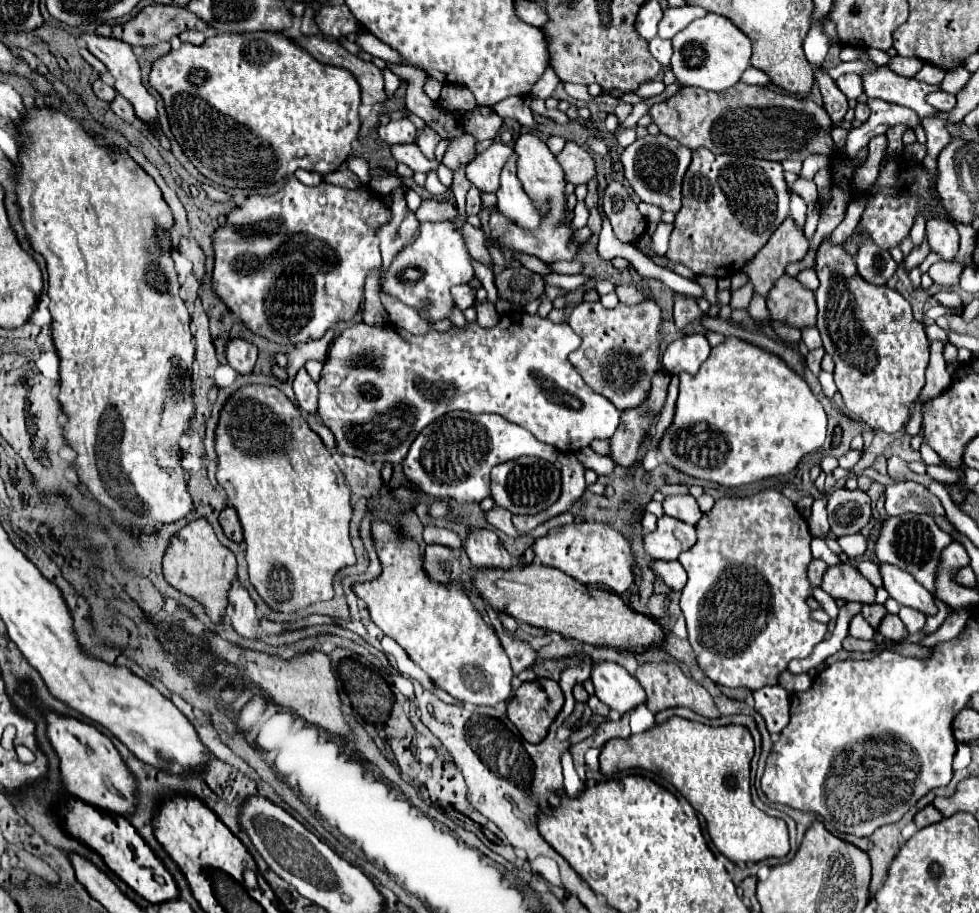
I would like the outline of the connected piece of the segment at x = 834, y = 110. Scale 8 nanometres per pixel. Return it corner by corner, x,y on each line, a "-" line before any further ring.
817,70
815,76
817,76
817,84
819,84
819,90
821,90
821,96
823,96
823,108
827,110
827,114
831,116
833,122
843,120
843,116
847,112
847,98
837,88
833,78
829,78
825,72

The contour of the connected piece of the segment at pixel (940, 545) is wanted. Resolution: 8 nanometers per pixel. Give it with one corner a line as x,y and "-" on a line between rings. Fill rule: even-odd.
901,514
895,518
887,518
885,526
881,528
881,536
877,540
877,558
879,560
899,560
901,570
919,578
919,582
935,592
935,568
939,564
941,550
951,542
949,534
943,534
935,520
927,514

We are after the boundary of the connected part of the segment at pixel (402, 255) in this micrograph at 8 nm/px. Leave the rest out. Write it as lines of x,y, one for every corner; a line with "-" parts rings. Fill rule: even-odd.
421,222
417,238
411,244
403,246
403,250
395,256
389,270
385,272
381,280
381,292
415,308
423,320
439,322
439,320
449,318
449,314
455,308
455,302
449,292
451,286
467,284
471,278
473,278
473,266
471,266
469,252
467,252
461,232
451,222
437,222
437,224
-
405,268
419,270
421,278
417,282
403,282
401,272

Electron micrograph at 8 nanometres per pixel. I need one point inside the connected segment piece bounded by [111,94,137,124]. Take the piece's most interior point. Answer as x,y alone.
120,106

